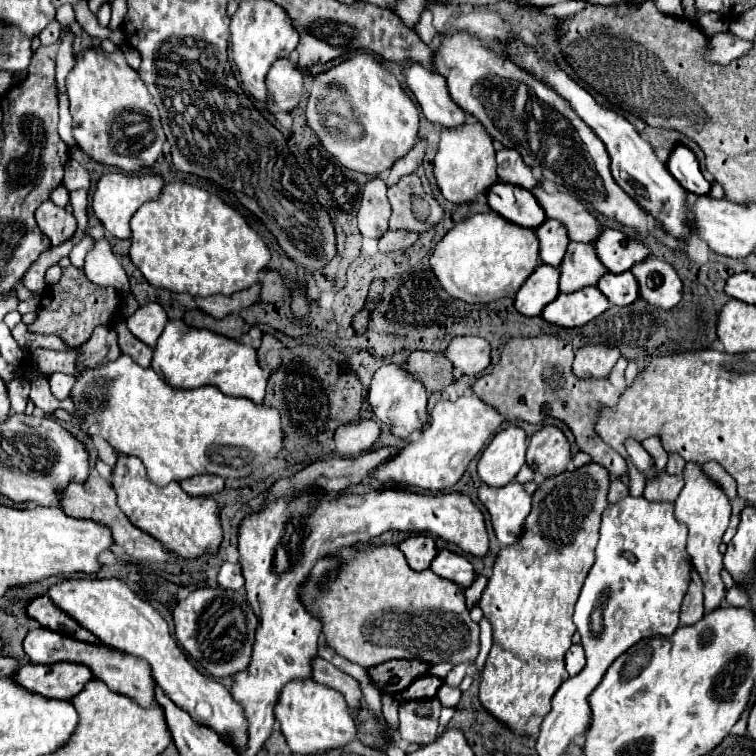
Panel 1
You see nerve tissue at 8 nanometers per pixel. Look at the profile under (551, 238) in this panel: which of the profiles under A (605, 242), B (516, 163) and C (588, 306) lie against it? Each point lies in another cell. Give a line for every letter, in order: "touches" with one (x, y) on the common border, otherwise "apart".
A: apart
B: apart
C: apart

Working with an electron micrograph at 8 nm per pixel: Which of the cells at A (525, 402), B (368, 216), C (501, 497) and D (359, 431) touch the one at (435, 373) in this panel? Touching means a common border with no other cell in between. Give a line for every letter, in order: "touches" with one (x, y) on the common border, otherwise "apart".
A: apart
B: apart
C: apart
D: apart

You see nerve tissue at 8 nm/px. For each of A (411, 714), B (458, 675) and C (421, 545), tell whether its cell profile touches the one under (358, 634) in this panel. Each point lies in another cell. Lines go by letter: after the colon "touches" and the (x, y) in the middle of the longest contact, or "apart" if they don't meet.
A: apart
B: touches (462, 663)
C: touches (407, 561)

